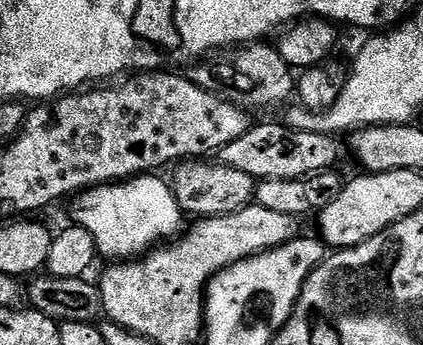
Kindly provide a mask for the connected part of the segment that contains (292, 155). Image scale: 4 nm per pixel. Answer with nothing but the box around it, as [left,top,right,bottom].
[220,122,339,181]

